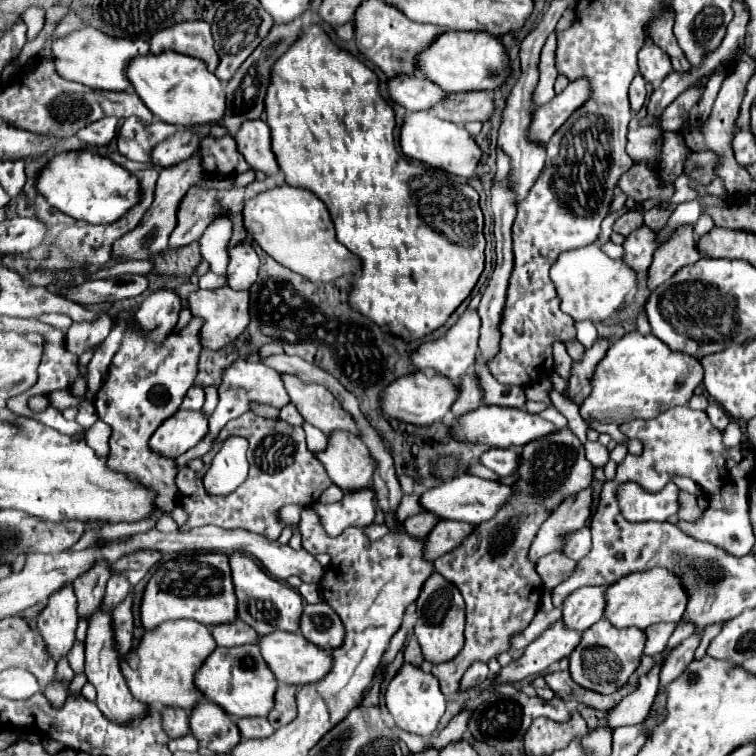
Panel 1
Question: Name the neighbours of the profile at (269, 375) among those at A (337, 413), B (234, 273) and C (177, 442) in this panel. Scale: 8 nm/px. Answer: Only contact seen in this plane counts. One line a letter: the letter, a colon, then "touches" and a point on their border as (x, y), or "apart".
A: touches (284, 388)
B: apart
C: touches (199, 442)

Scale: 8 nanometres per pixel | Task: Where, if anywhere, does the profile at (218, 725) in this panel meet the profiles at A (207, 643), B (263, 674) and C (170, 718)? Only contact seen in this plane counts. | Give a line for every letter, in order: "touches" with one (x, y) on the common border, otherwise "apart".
A: touches (195, 705)
B: touches (220, 706)
C: touches (188, 722)

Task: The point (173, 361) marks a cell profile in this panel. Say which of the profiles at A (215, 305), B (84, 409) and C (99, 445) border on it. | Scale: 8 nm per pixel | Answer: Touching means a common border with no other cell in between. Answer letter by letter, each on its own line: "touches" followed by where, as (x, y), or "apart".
A: touches (199, 330)
B: touches (95, 409)
C: touches (109, 436)

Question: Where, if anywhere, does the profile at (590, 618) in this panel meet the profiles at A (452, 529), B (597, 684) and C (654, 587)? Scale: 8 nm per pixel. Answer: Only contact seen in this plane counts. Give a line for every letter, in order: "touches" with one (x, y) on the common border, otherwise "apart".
A: apart
B: touches (592, 625)
C: touches (605, 600)

